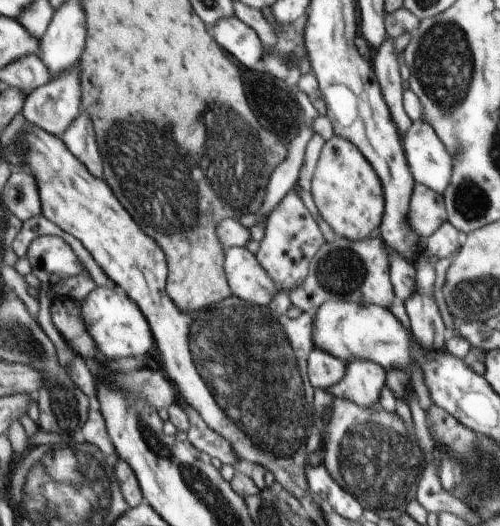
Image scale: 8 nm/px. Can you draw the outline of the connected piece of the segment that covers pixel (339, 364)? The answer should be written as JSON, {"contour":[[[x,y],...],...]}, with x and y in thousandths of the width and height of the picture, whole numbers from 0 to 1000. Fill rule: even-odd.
{"contour":[[[626,660],[616,684],[616,717],[626,736],[654,743],[690,719],[694,688]]]}

